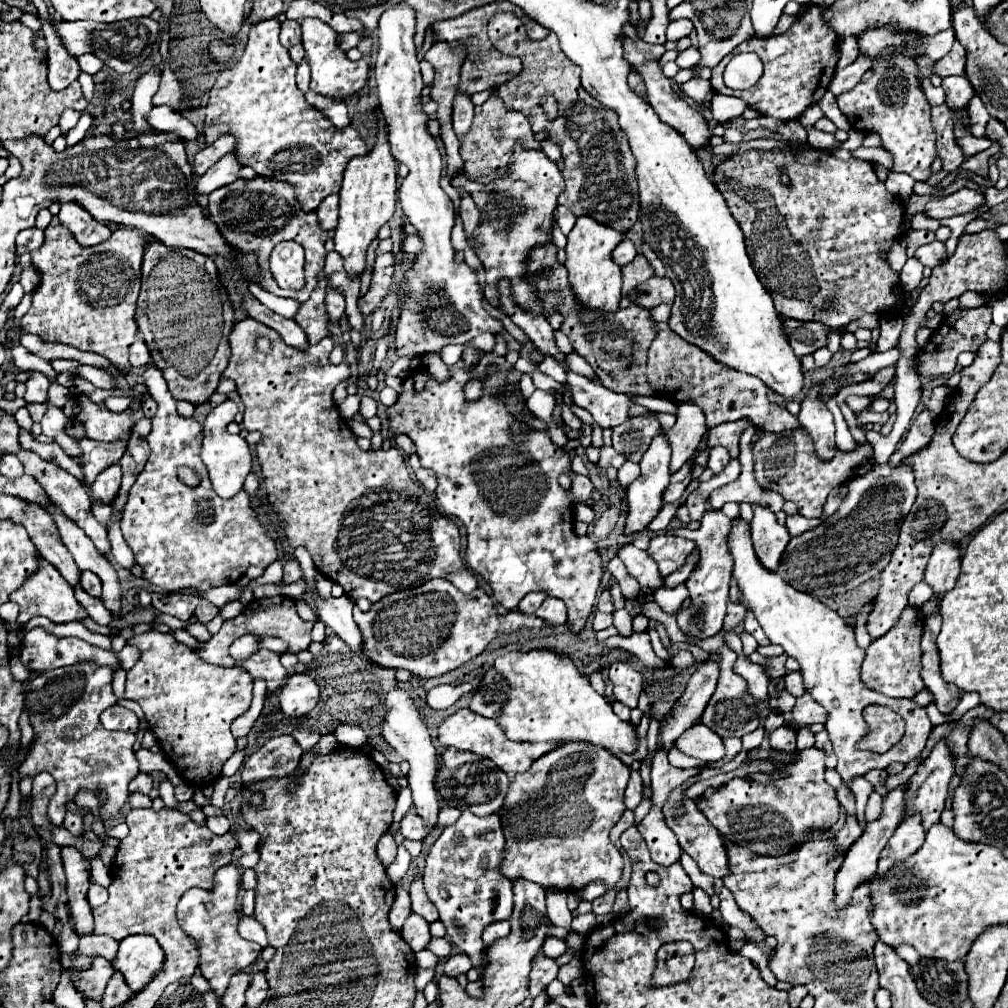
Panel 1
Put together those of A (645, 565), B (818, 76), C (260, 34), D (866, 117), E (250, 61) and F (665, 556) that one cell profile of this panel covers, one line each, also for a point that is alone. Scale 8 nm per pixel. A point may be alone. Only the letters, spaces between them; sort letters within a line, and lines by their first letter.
A
B
C E
D
F

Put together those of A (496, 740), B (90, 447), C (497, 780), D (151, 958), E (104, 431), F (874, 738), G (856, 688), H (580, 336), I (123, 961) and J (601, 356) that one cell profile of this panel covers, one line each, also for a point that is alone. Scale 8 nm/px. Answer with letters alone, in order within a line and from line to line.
A
B
C
D I
E
F
G
H J

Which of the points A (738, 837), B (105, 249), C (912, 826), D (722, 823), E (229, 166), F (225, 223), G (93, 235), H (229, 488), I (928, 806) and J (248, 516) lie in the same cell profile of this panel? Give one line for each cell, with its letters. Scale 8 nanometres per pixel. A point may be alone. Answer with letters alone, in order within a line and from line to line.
A D
B
C
E
F
G
H
I
J

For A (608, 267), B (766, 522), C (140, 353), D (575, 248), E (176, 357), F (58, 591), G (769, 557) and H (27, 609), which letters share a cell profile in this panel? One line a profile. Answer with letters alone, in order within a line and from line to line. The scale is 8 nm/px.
A D
B G
C
E
F H

